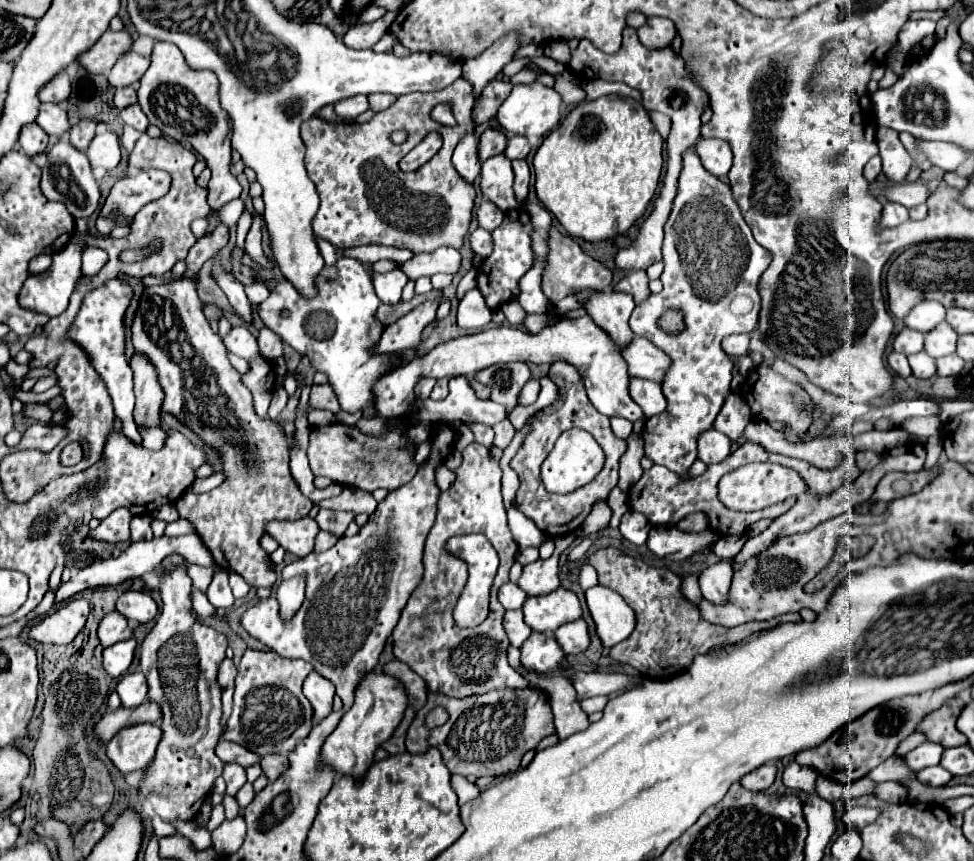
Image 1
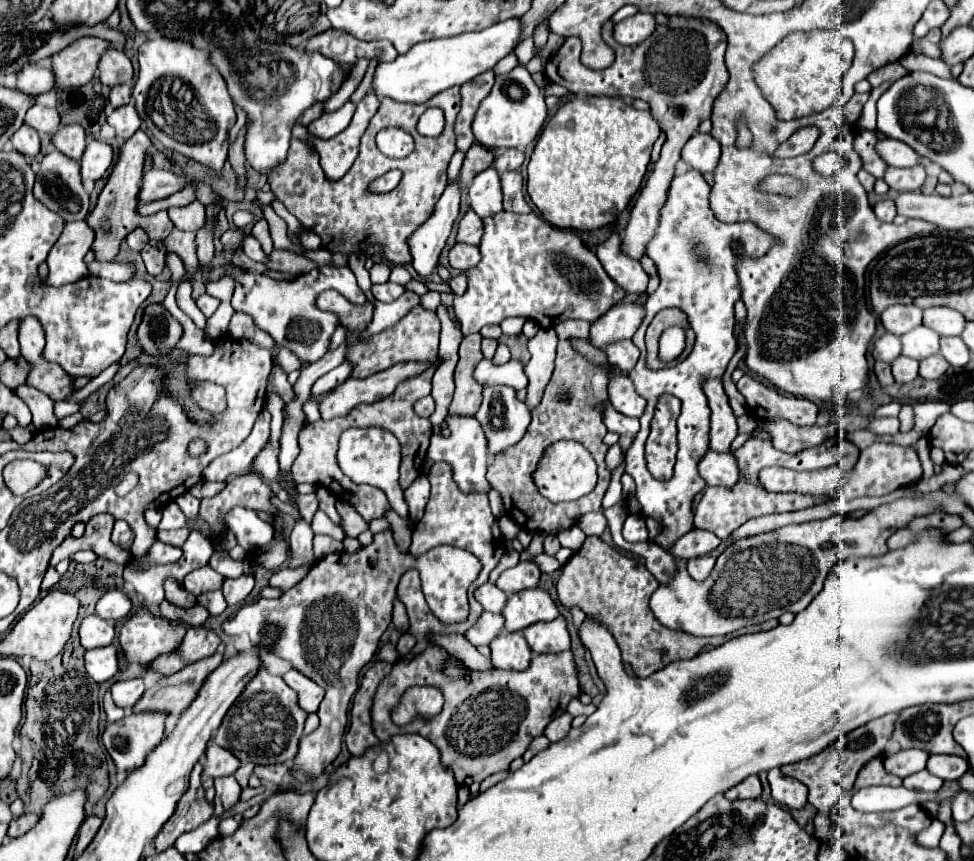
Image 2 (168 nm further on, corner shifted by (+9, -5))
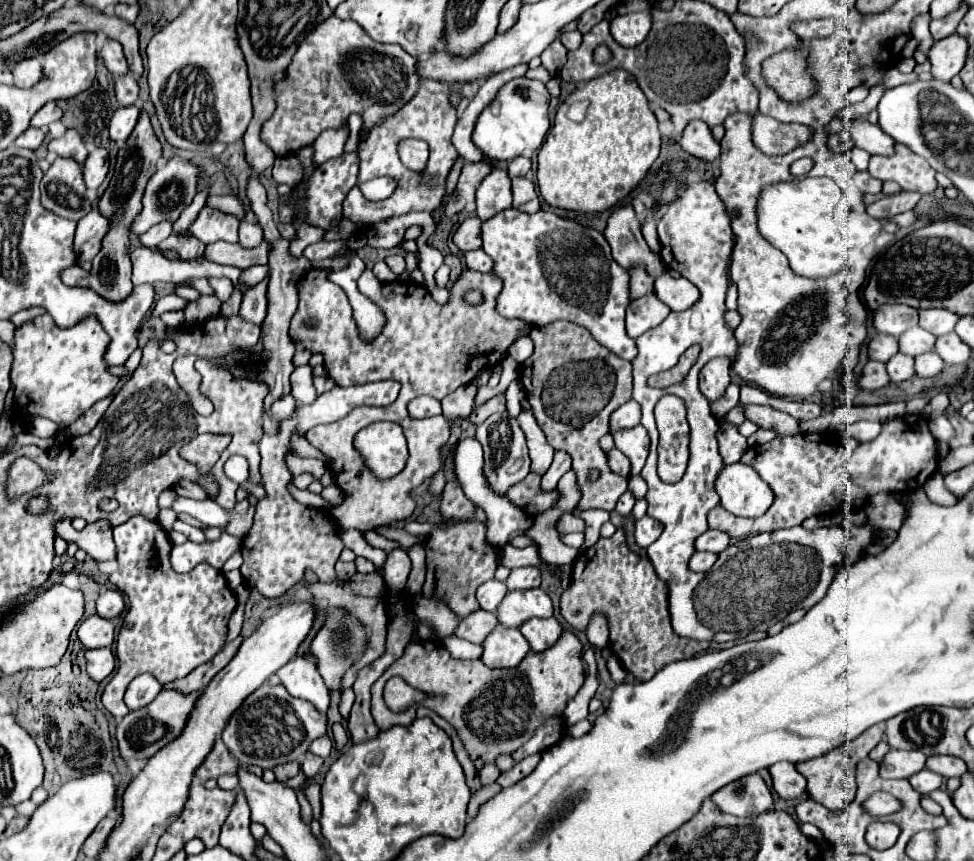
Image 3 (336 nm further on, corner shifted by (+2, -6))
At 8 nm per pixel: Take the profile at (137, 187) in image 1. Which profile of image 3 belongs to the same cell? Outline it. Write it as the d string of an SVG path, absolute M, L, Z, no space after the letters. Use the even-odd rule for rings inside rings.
M170 235L166 241L158 245L158 249L162 249L160 252L162 255L166 249L174 249L178 251L180 259L194 259L196 255L204 255L206 245L200 239L196 239L194 235Z

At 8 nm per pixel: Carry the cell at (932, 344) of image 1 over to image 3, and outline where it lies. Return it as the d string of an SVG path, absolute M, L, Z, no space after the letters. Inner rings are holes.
M912 327L910 331L902 333L898 343L900 343L900 353L906 353L910 357L918 357L926 351L934 349L934 335L930 335L926 329L922 327Z

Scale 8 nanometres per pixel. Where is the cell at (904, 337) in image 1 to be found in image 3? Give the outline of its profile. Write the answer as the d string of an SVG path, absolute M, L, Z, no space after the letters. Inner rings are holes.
M880 333L878 337L874 337L870 343L868 343L868 355L870 359L874 361L890 361L894 355L898 353L898 339L896 337L890 337L890 335L884 335Z

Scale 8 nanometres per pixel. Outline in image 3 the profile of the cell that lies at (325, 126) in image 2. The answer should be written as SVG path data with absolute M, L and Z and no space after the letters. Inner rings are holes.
M344 123L342 127L338 127L338 131L330 129L330 131L322 131L322 135L318 135L318 139L312 143L314 147L314 161L316 165L340 157L344 153L344 145L350 137L350 129L348 123Z

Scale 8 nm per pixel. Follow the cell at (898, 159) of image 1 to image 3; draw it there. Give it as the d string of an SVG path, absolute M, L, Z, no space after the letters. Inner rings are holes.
M854 147L854 149L850 151L850 159L852 159L852 163L856 165L856 169L858 169L858 171L866 171L866 169L868 169L870 155L868 155L866 151L862 151L862 149Z

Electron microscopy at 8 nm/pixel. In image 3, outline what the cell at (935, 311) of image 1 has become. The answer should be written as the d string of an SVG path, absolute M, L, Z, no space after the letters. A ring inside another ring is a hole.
M886 303L874 311L874 327L880 333L900 337L904 331L908 331L914 325L918 325L918 309L914 307Z

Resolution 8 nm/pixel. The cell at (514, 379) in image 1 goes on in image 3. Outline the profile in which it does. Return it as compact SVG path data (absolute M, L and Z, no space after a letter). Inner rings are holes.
M508 413L500 415L500 419L486 419L476 429L476 439L484 447L484 475L494 491L500 495L506 493L508 487L524 479L530 471L530 457L526 447L526 435L522 435L522 429L518 425L518 419L512 419Z

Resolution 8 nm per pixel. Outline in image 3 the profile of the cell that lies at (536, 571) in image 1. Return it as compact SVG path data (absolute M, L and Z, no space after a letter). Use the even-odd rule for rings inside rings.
M536 567L512 569L510 575L508 575L508 579L506 579L506 587L508 587L508 591L540 587L540 571Z

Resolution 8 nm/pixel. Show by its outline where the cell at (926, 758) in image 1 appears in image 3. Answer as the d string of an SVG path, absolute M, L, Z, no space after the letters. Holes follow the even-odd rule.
M918 749L890 751L880 763L880 775L884 779L908 779L926 767L926 755Z

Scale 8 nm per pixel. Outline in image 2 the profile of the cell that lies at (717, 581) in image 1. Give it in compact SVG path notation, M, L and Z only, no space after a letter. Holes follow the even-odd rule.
M699 556L699 558L691 558L687 562L687 572L691 578L695 580L703 580L709 576L709 572L715 566L715 558L713 556Z

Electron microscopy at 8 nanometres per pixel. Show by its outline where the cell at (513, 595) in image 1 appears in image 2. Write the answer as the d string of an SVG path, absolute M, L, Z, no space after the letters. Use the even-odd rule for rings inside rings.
M487 582L483 586L479 586L475 590L475 600L483 606L483 610L487 612L501 612L507 600L507 594L503 590L499 590L495 584Z

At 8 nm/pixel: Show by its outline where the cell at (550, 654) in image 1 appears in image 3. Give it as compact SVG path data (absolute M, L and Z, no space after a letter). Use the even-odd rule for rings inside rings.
M498 627L482 643L482 661L488 667L518 667L518 663L530 653L526 637L518 629Z

